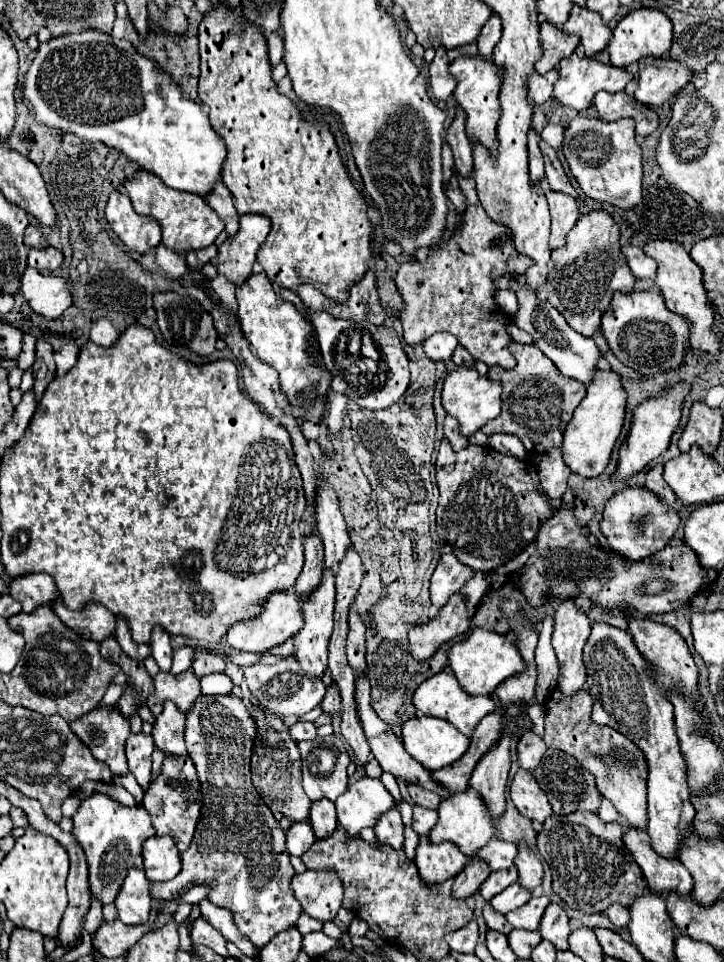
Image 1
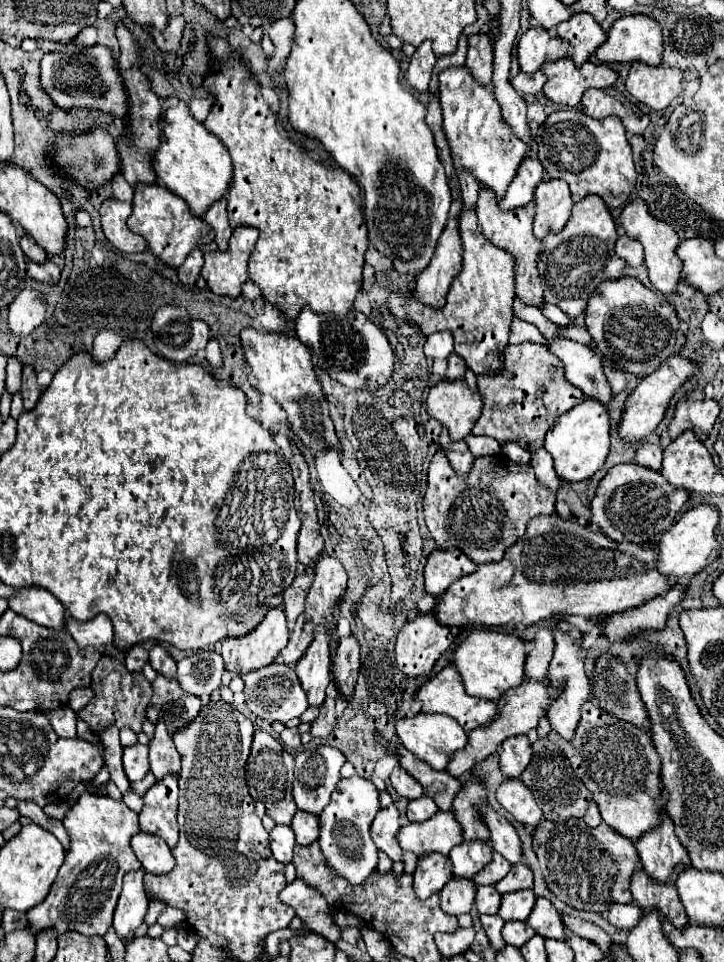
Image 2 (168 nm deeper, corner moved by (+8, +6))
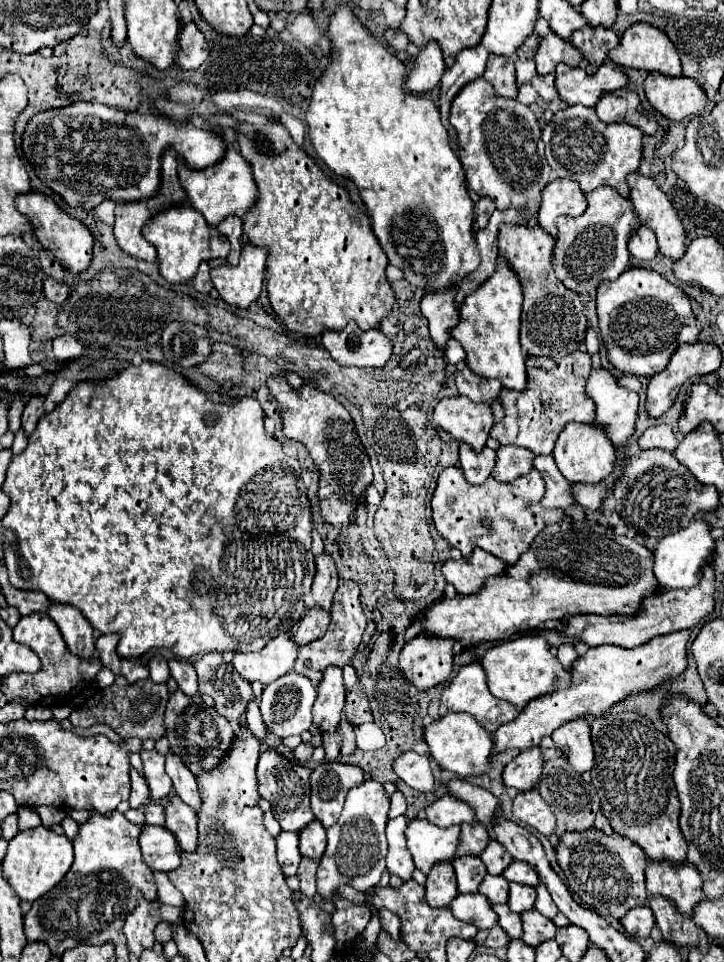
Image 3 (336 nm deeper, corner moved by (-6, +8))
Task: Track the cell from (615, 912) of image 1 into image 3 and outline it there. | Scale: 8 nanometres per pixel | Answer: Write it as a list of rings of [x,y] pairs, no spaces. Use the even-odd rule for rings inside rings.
[[[649,906],[633,908],[623,918],[621,924],[631,938],[647,938],[655,926],[655,916]]]

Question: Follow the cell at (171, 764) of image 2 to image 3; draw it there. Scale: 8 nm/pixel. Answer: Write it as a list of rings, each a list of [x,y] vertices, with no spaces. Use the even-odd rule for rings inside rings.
[[[167,754],[167,774],[173,780],[173,788],[177,792],[177,796],[189,804],[195,812],[199,812],[199,804],[201,804],[201,796],[199,796],[199,788],[197,788],[197,780],[191,774],[191,770],[185,766],[185,762],[175,756],[175,754]]]

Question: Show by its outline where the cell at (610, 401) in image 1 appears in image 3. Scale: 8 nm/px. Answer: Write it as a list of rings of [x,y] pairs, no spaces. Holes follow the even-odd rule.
[[[571,422],[563,428],[563,432],[557,438],[557,444],[553,448],[553,458],[561,474],[571,484],[597,484],[603,478],[607,478],[615,464],[615,448],[611,440],[603,434],[603,430],[597,424],[577,424]]]

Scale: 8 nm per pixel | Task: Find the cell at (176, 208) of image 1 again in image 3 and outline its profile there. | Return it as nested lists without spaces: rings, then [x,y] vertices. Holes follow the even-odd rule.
[[[189,204],[171,206],[169,210],[157,214],[147,226],[143,226],[143,236],[155,246],[159,258],[159,274],[169,284],[183,284],[197,274],[201,262],[211,258],[227,258],[229,242],[225,236],[219,234],[217,228],[211,228],[203,214],[199,214]]]

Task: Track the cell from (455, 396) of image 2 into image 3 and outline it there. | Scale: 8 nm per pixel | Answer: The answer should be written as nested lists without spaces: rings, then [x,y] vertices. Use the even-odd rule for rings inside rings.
[[[463,396],[443,398],[433,412],[437,426],[449,432],[455,440],[469,444],[477,454],[485,448],[493,414],[487,404],[475,404]]]

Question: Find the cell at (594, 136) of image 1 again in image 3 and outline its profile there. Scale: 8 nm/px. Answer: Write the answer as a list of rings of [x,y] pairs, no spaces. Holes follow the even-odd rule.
[[[569,106],[553,114],[551,122],[543,128],[545,156],[557,178],[575,180],[583,192],[591,192],[597,186],[611,186],[621,196],[629,196],[627,174],[639,170],[641,138],[639,128],[629,124],[603,124],[593,108]]]

